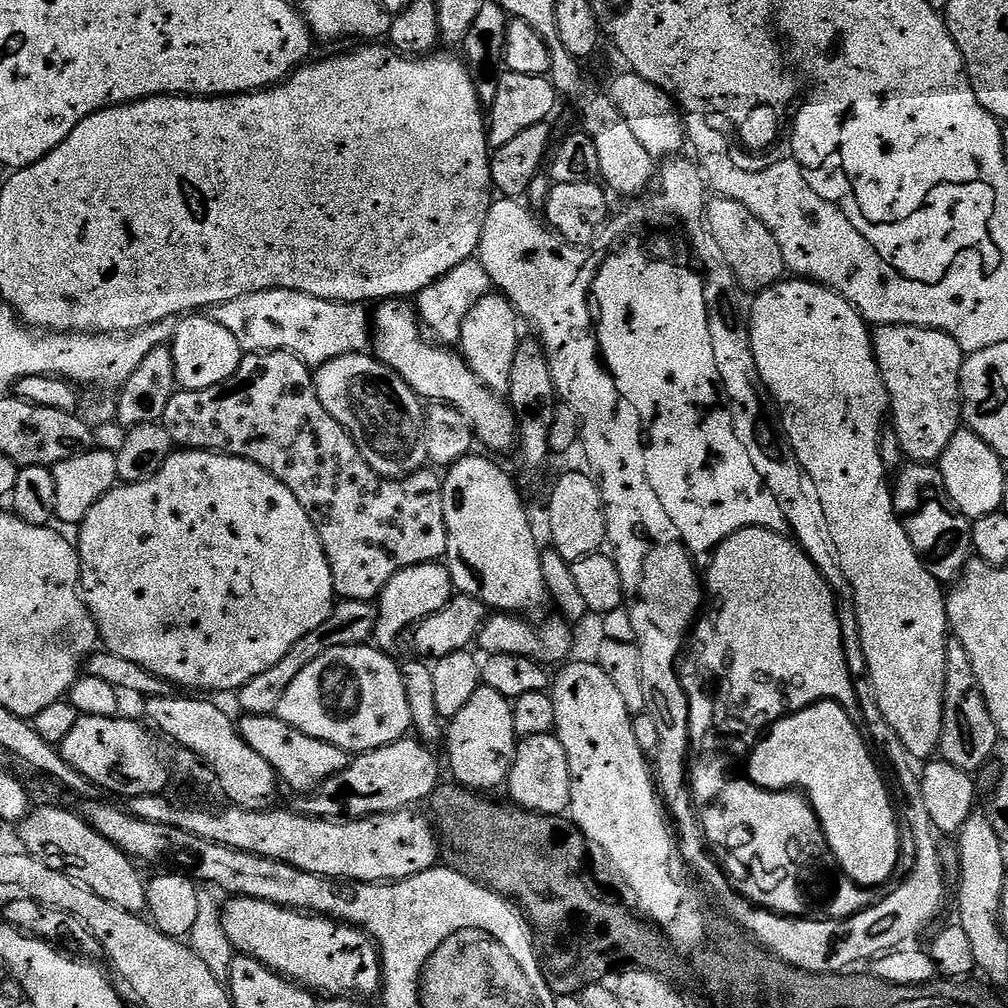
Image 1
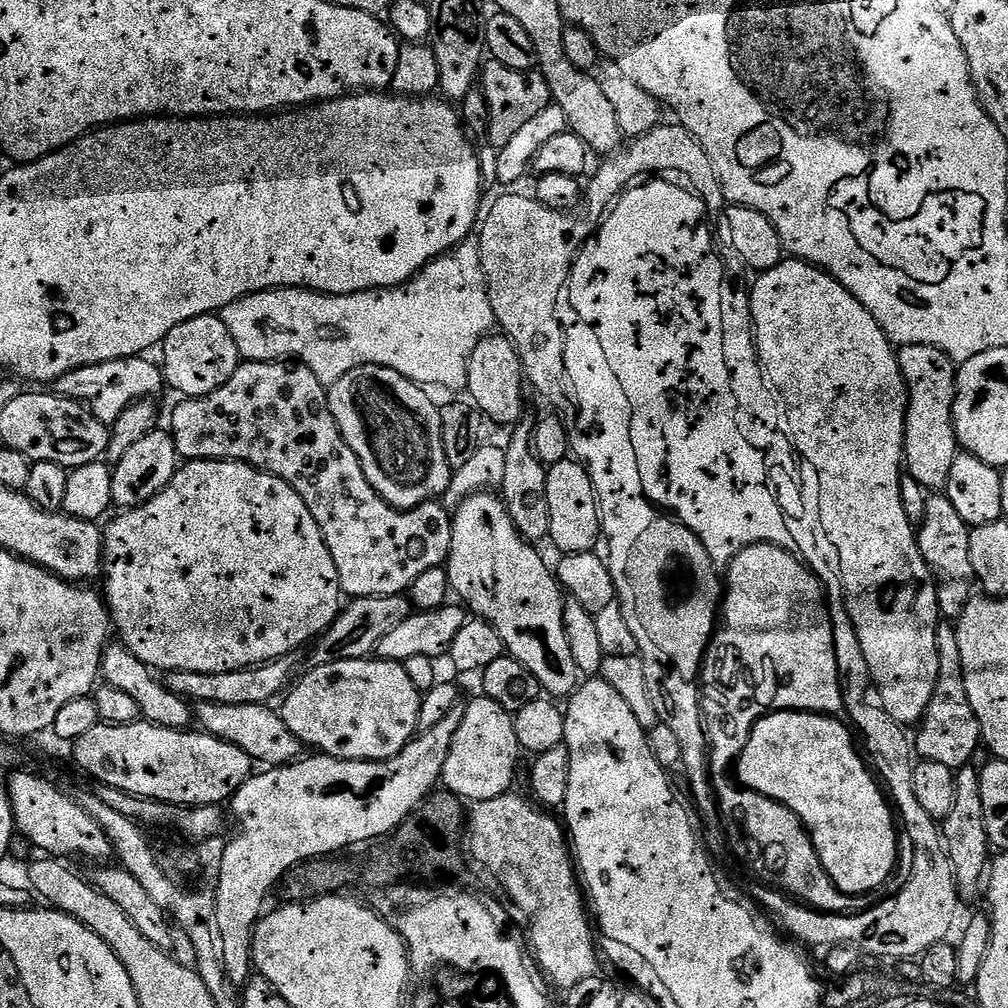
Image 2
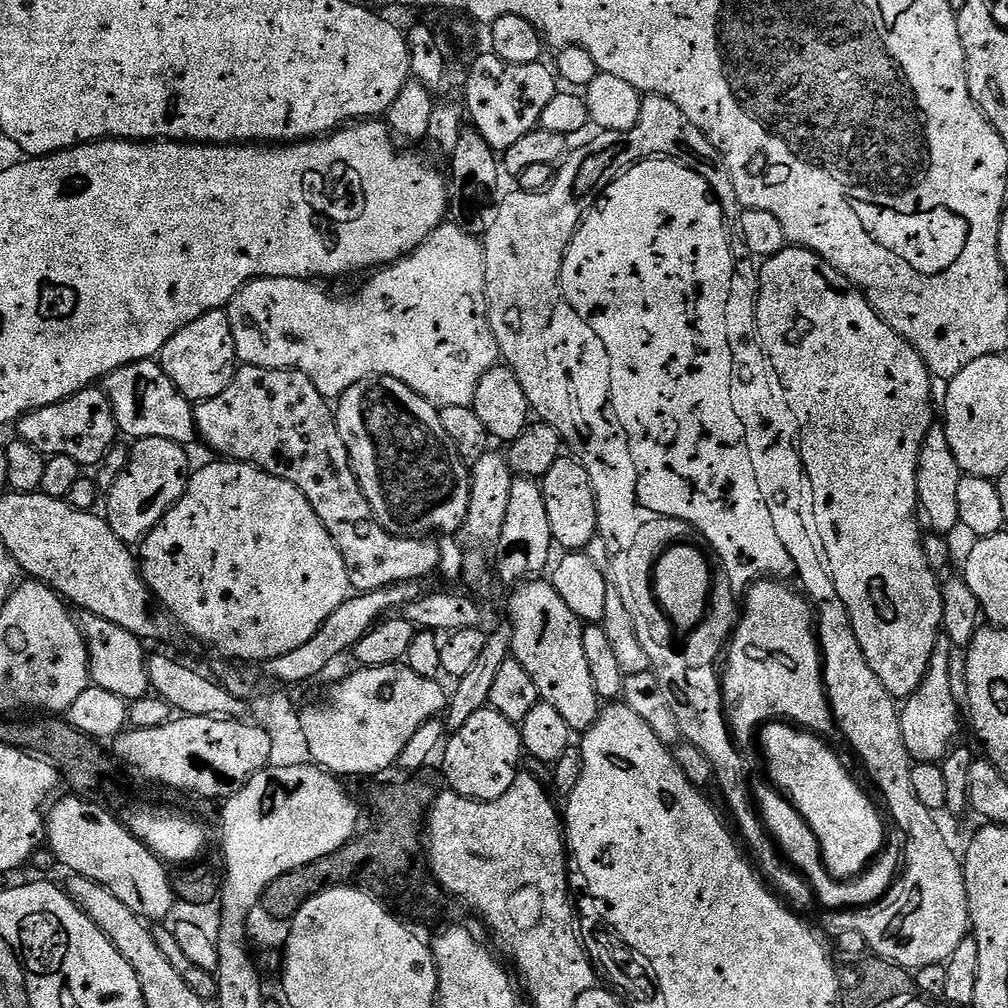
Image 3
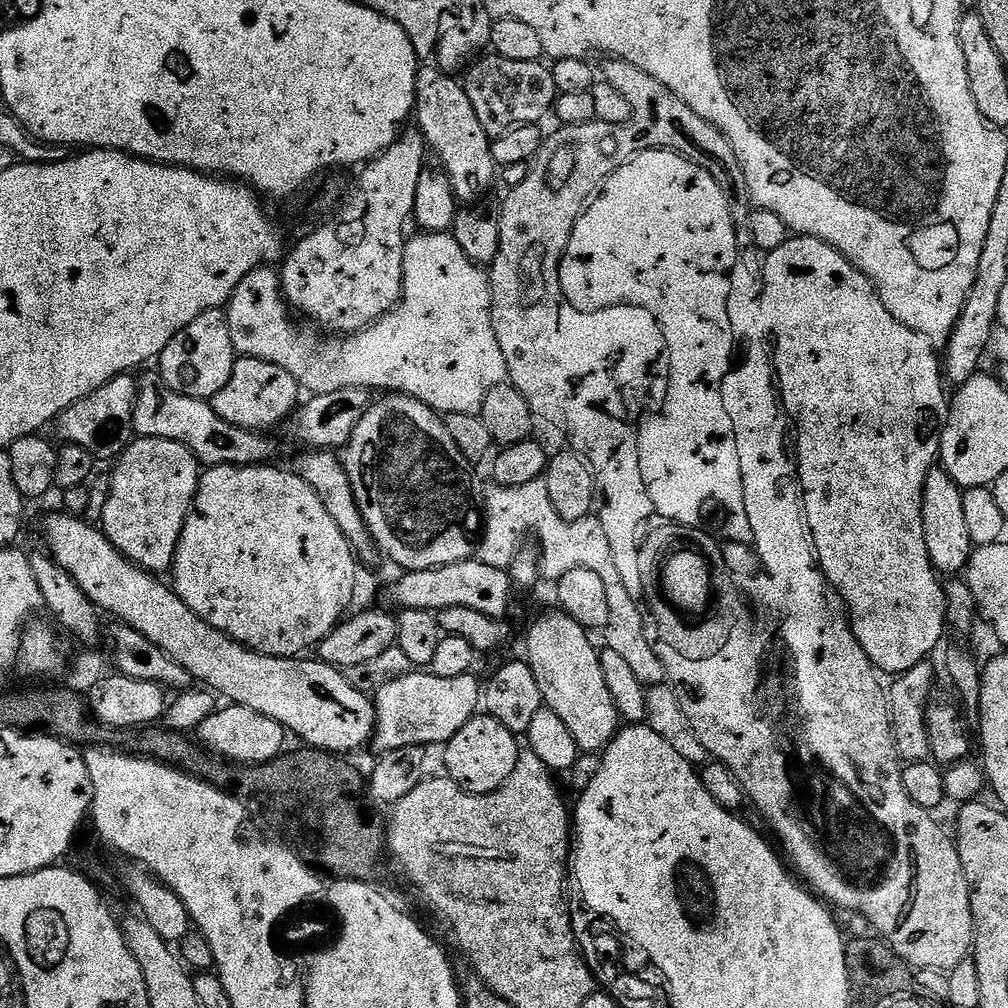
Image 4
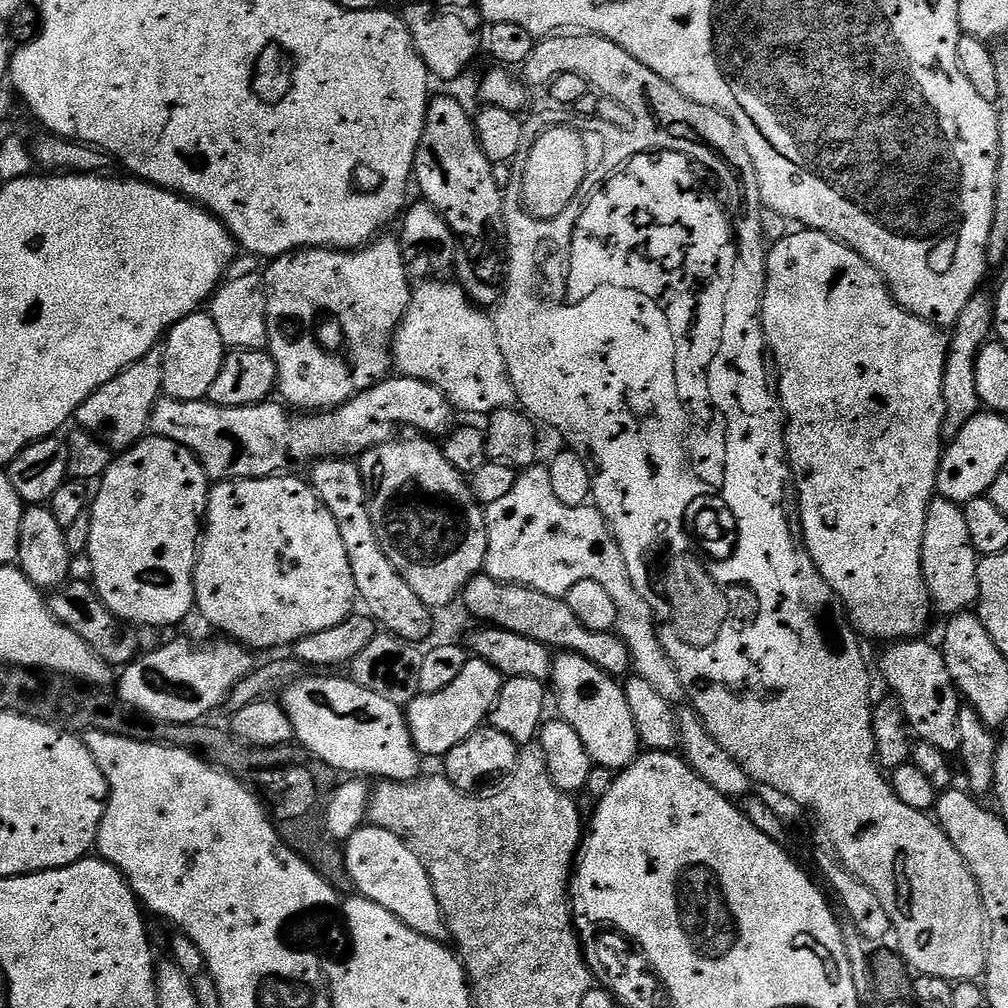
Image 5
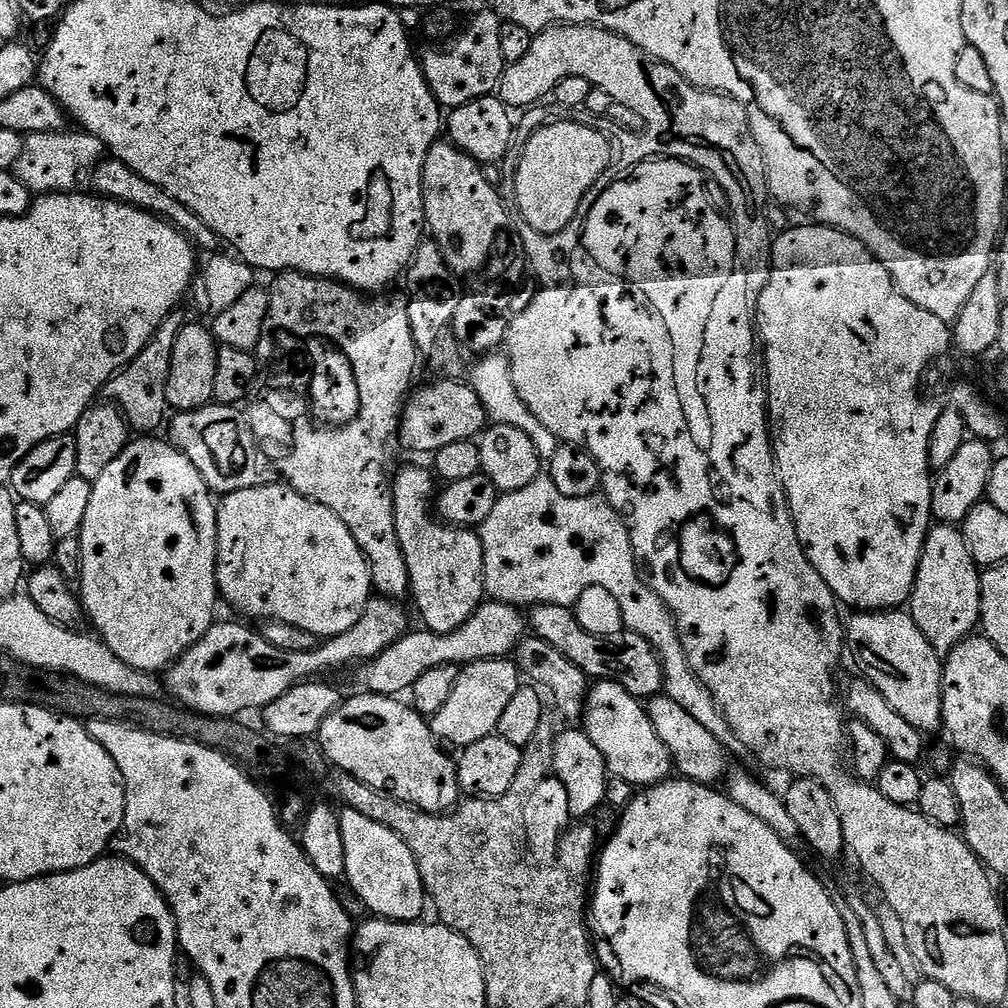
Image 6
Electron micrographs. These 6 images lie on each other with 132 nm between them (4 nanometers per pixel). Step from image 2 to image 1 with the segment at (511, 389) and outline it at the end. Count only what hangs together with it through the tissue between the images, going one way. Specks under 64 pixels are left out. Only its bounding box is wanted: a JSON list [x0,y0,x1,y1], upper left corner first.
[459,290,522,394]

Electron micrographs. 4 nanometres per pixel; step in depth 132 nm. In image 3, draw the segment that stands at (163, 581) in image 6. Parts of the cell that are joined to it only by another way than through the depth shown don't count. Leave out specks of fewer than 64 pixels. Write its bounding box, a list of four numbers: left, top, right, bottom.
[106,438,190,546]

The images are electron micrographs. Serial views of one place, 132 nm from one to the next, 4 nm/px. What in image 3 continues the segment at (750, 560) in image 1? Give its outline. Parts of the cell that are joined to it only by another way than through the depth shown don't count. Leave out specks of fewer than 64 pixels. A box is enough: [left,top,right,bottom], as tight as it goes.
[722,578,837,742]

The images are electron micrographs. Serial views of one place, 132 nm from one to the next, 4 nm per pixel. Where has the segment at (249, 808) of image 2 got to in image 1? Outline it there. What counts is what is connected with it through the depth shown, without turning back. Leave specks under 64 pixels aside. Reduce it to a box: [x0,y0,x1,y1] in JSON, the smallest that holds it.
[302,738,442,820]

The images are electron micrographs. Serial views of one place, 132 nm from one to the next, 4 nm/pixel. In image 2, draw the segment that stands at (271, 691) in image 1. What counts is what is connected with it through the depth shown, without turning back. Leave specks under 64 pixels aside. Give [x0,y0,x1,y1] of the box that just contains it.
[311,595,414,665]

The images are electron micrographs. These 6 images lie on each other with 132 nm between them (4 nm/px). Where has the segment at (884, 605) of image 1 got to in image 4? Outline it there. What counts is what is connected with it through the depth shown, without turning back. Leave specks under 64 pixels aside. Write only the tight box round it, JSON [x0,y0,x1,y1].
[760,235,948,673]

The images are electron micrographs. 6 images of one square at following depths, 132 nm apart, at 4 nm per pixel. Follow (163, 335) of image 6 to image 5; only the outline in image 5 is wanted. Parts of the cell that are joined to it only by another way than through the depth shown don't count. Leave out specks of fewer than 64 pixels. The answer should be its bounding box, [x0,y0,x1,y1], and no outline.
[75,346,164,450]

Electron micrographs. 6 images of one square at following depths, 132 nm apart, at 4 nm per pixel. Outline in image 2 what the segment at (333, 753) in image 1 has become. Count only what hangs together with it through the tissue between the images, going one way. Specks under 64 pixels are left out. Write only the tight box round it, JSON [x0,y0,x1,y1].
[194,704,302,768]

